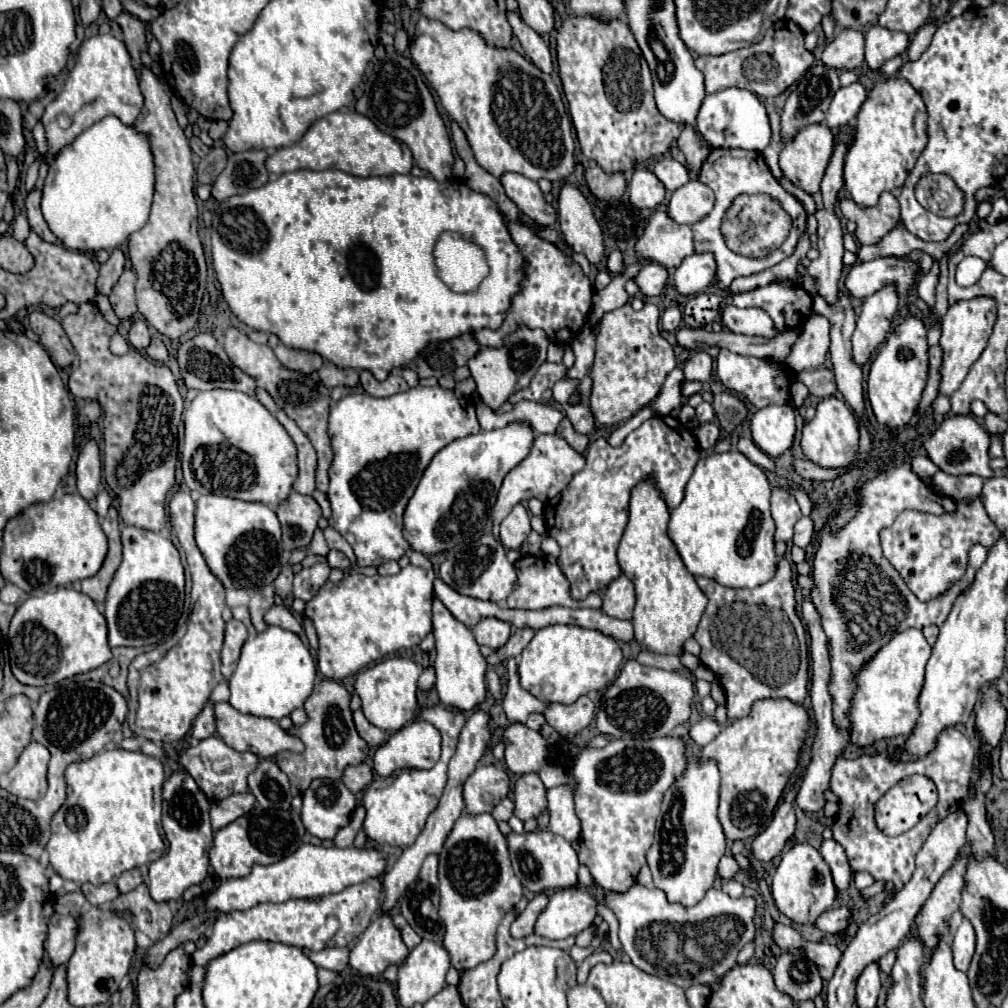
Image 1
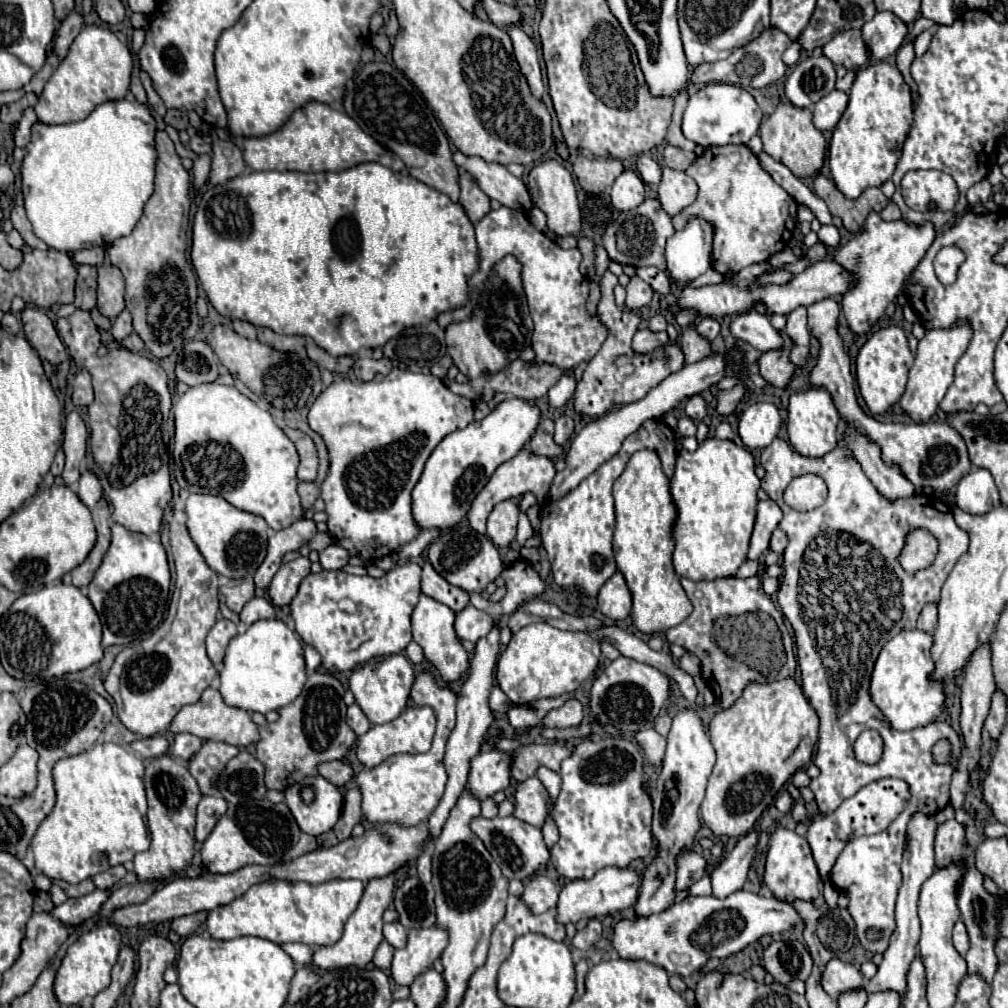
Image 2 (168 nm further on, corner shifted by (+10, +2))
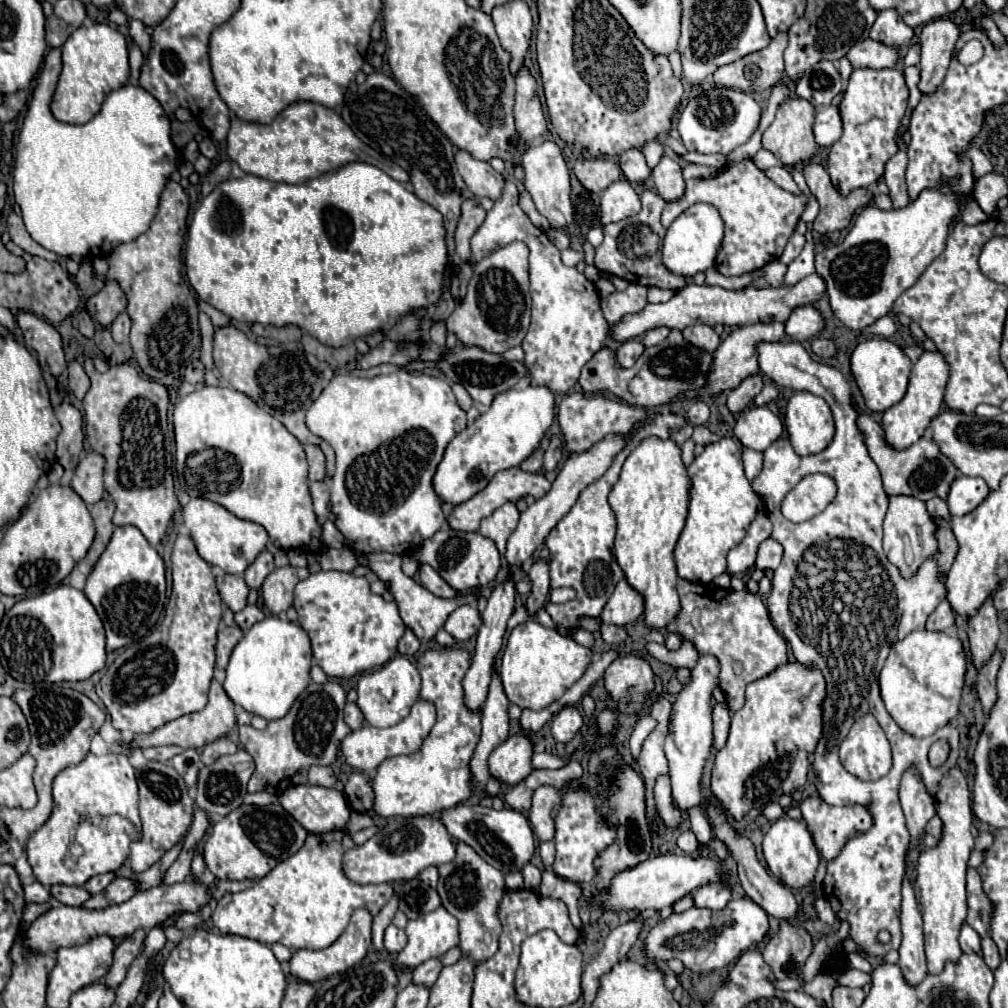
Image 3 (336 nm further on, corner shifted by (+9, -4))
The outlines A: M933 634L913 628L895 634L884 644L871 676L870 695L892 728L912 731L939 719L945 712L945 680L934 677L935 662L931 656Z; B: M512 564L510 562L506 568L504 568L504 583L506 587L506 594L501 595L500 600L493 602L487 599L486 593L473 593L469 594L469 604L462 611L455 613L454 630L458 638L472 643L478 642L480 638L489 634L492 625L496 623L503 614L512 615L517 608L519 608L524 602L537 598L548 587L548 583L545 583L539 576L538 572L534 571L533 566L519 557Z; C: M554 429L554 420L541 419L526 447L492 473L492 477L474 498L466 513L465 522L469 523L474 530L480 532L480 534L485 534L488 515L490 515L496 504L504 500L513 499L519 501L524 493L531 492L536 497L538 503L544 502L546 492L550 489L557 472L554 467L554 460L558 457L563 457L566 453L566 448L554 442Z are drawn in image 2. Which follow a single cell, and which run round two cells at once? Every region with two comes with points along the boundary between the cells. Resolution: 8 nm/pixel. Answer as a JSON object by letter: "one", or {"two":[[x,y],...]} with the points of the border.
{"A":"one","B":{"two":[[469,604],[471,603],[485,611],[495,620]]},"C":{"two":[[526,448],[538,455],[545,455],[553,460]]}}

